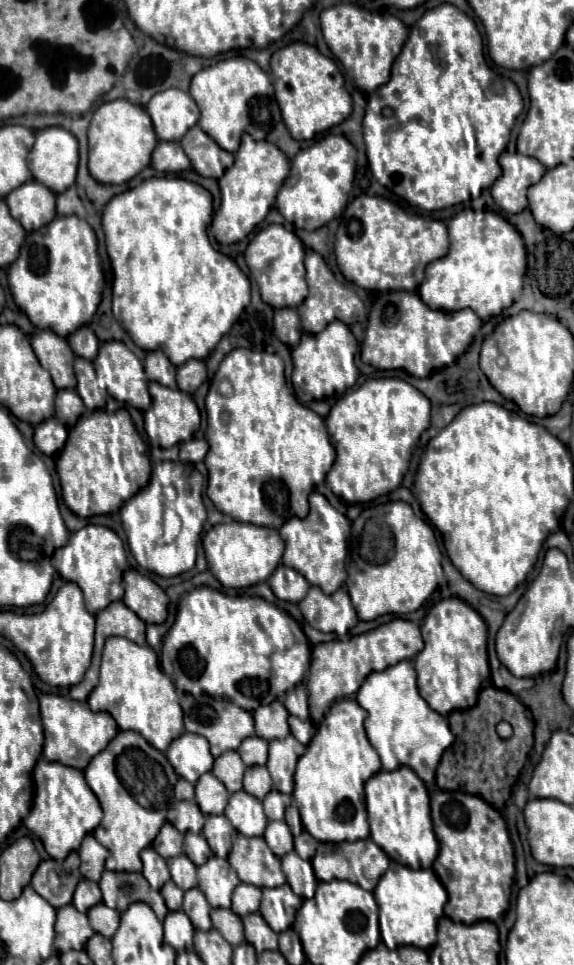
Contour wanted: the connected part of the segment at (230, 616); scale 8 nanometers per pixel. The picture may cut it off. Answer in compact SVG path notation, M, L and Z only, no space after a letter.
M208 586L186 592L178 604L176 622L164 636L160 666L172 678L176 690L192 696L208 694L234 702L252 712L258 706L282 700L288 690L300 684L310 668L310 642L288 612L258 596L229 596Z

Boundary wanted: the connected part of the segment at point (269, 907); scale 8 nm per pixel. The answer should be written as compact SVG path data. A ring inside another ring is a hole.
M288 884L278 888L264 888L260 914L264 916L264 920L268 920L268 926L276 934L280 934L292 926L300 904L302 898L296 896L292 888L288 888Z

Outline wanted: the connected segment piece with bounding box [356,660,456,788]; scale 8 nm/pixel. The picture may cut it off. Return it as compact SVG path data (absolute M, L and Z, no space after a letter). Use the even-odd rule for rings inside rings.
M402 660L400 664L388 666L382 672L370 672L358 690L356 700L368 712L364 728L370 744L382 760L382 768L392 772L400 766L408 766L416 772L416 776L420 776L426 788L432 788L436 766L444 750L450 748L456 738L450 732L448 720L434 712L418 694L416 670L412 662Z

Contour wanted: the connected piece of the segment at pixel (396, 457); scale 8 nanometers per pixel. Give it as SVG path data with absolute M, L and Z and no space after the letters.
M398 378L366 380L362 386L348 390L337 399L330 414L326 416L326 428L336 448L336 462L326 476L328 488L346 504L370 502L378 496L396 490L404 478L404 472L408 470L408 462L420 434L428 426L430 426L430 400L404 380Z

